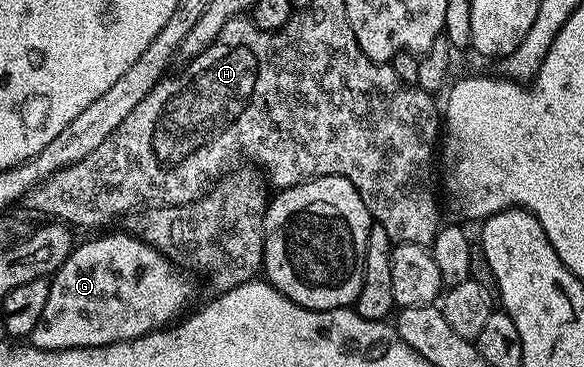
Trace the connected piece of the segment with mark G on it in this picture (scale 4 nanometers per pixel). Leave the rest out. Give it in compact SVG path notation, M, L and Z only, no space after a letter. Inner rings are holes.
M109 233L106 237L97 237L82 245L80 242L74 248L73 254L52 274L43 315L39 323L35 323L35 331L31 331L28 344L36 349L59 351L113 345L116 341L134 341L136 337L174 324L190 308L194 274L180 265L174 265L158 249L129 233Z

